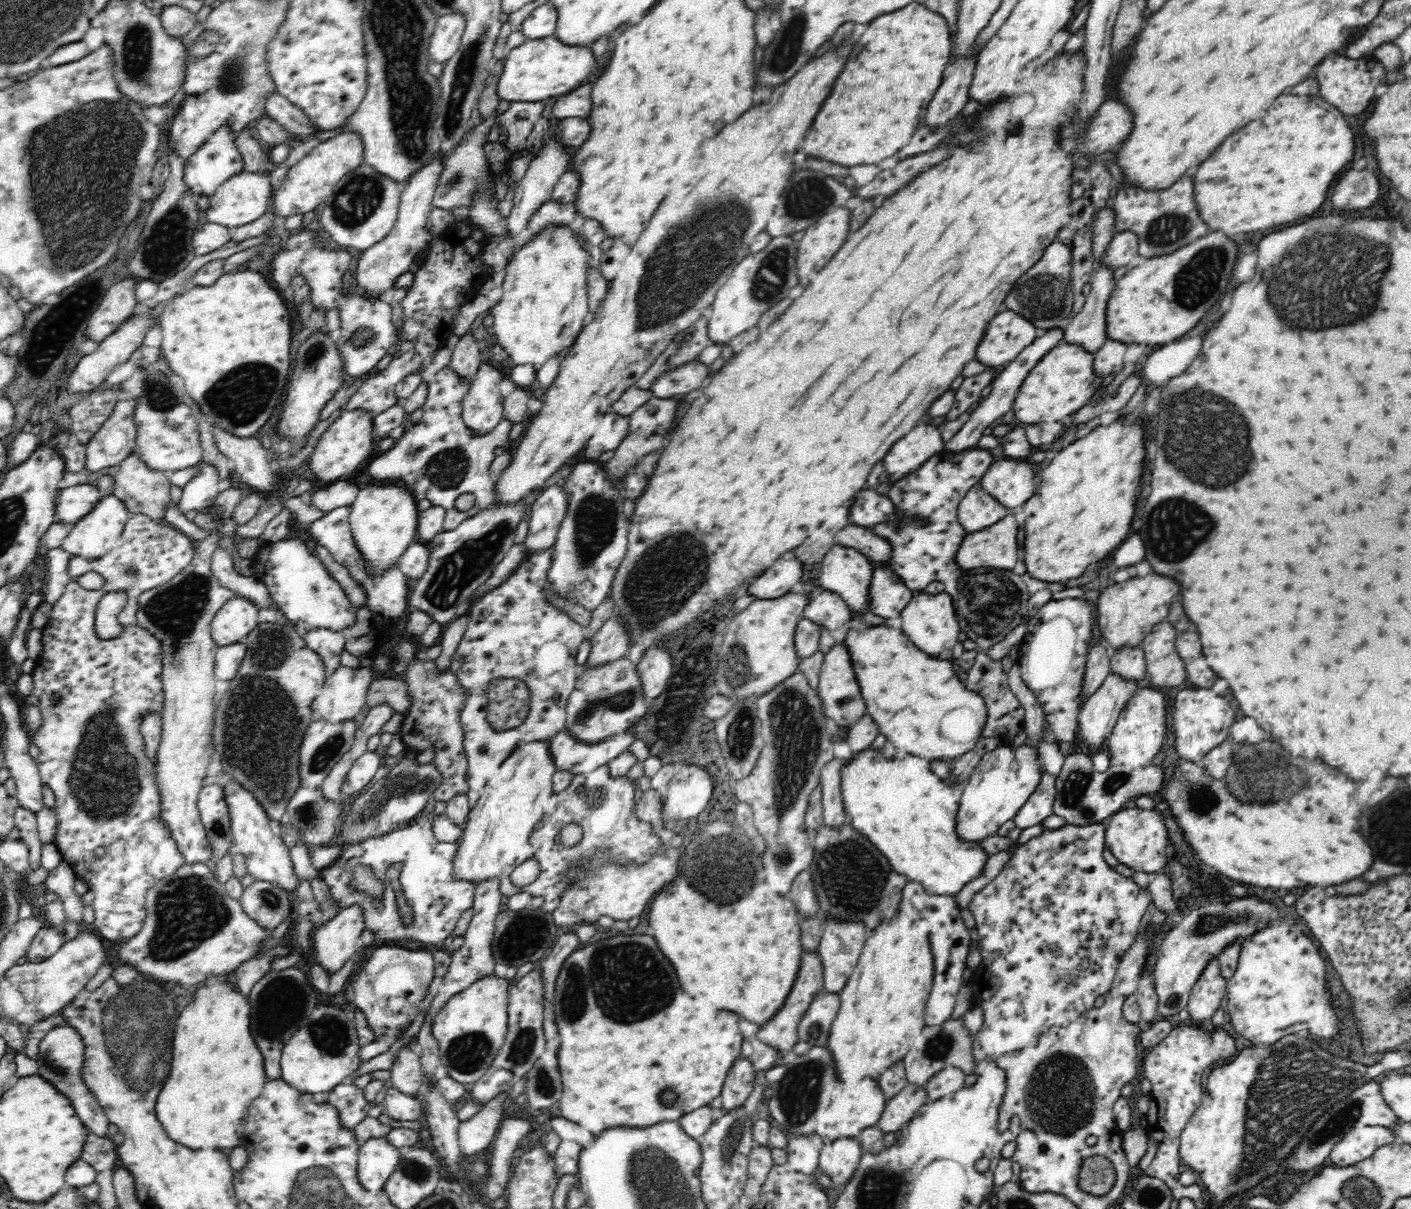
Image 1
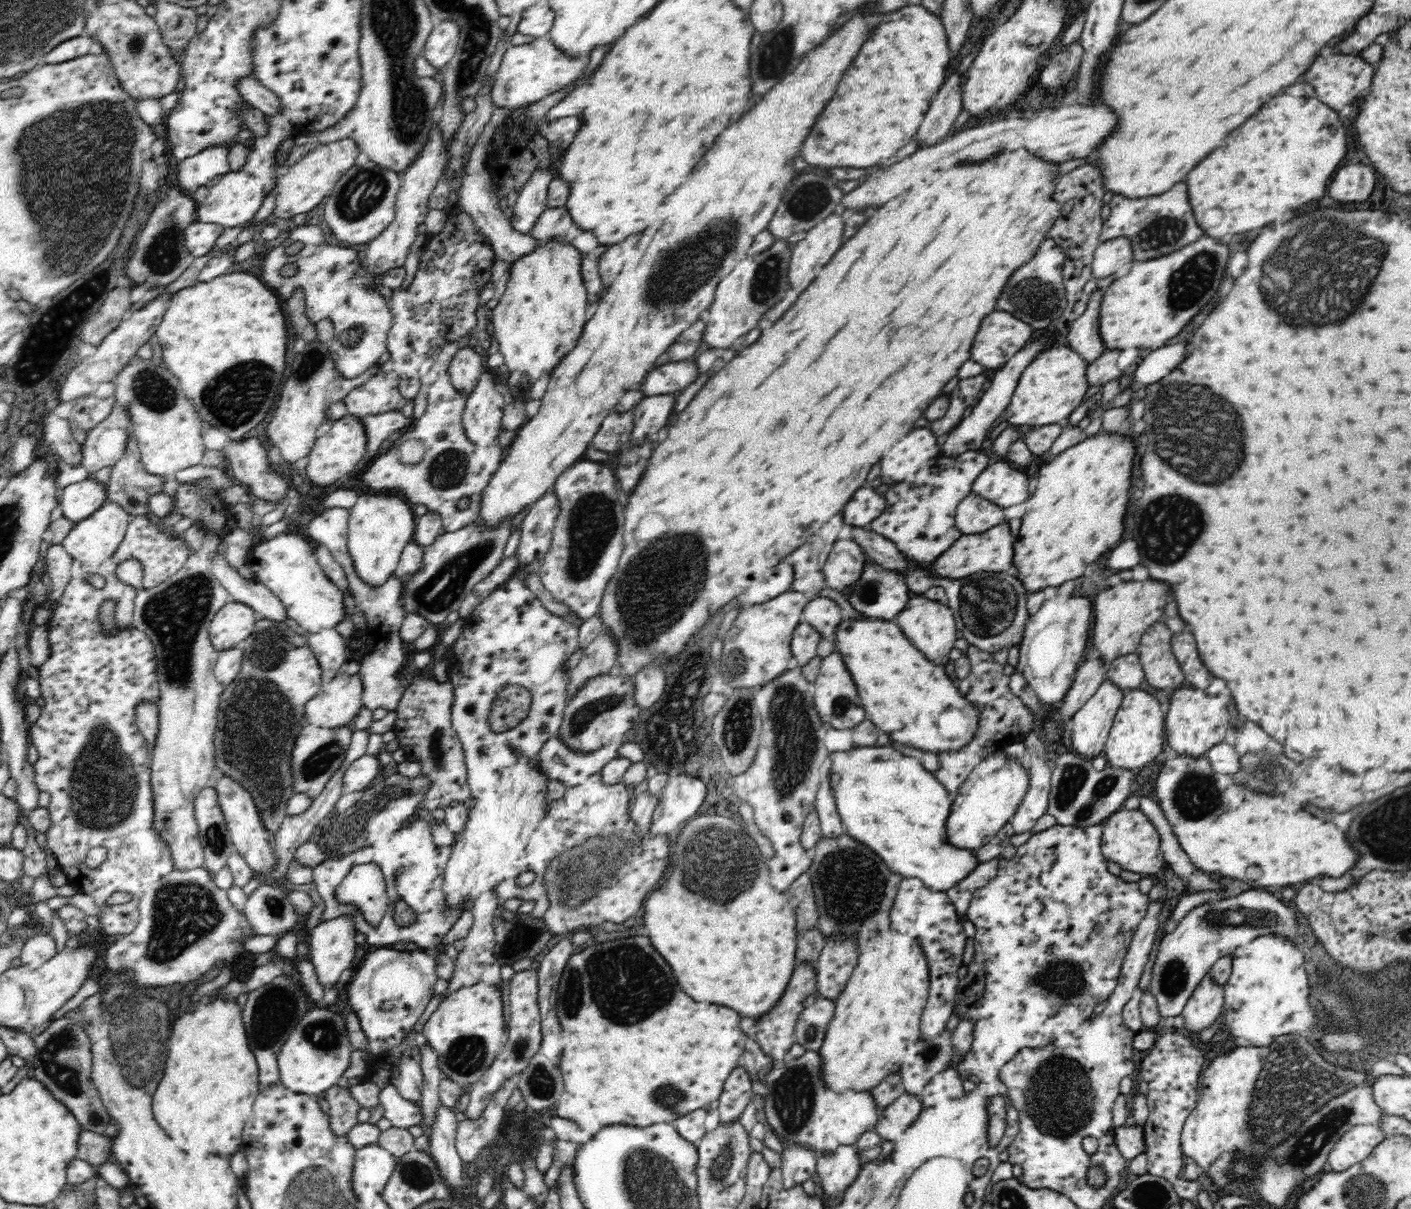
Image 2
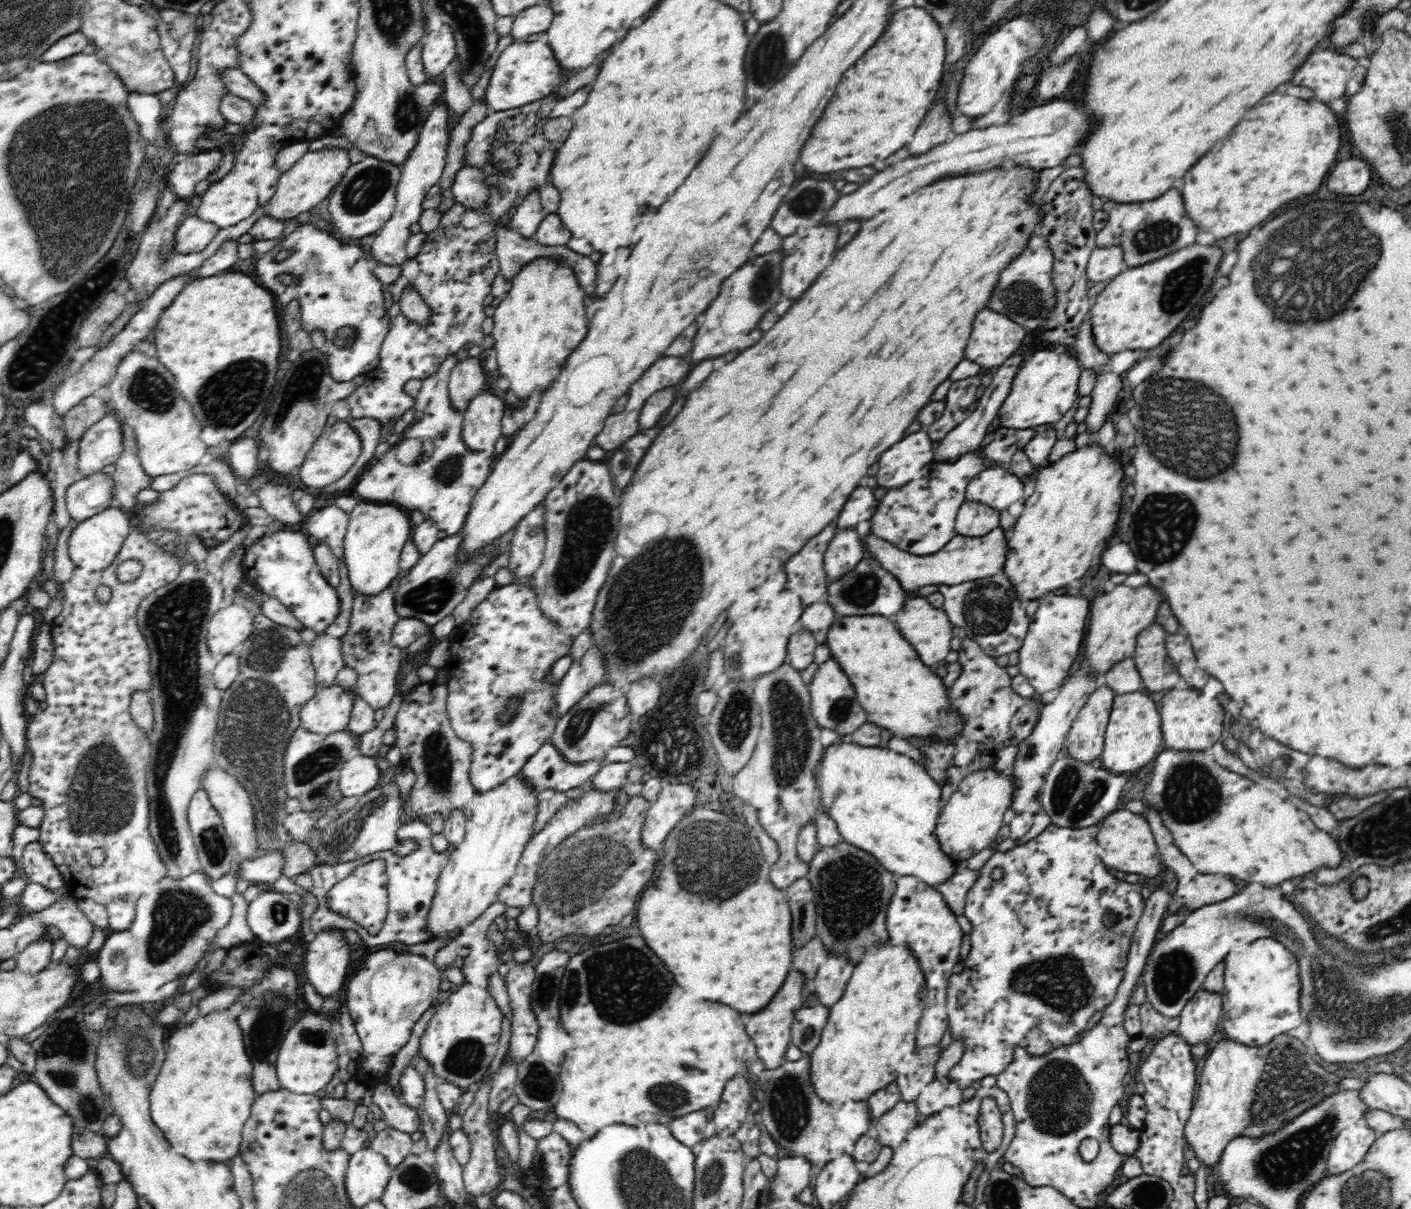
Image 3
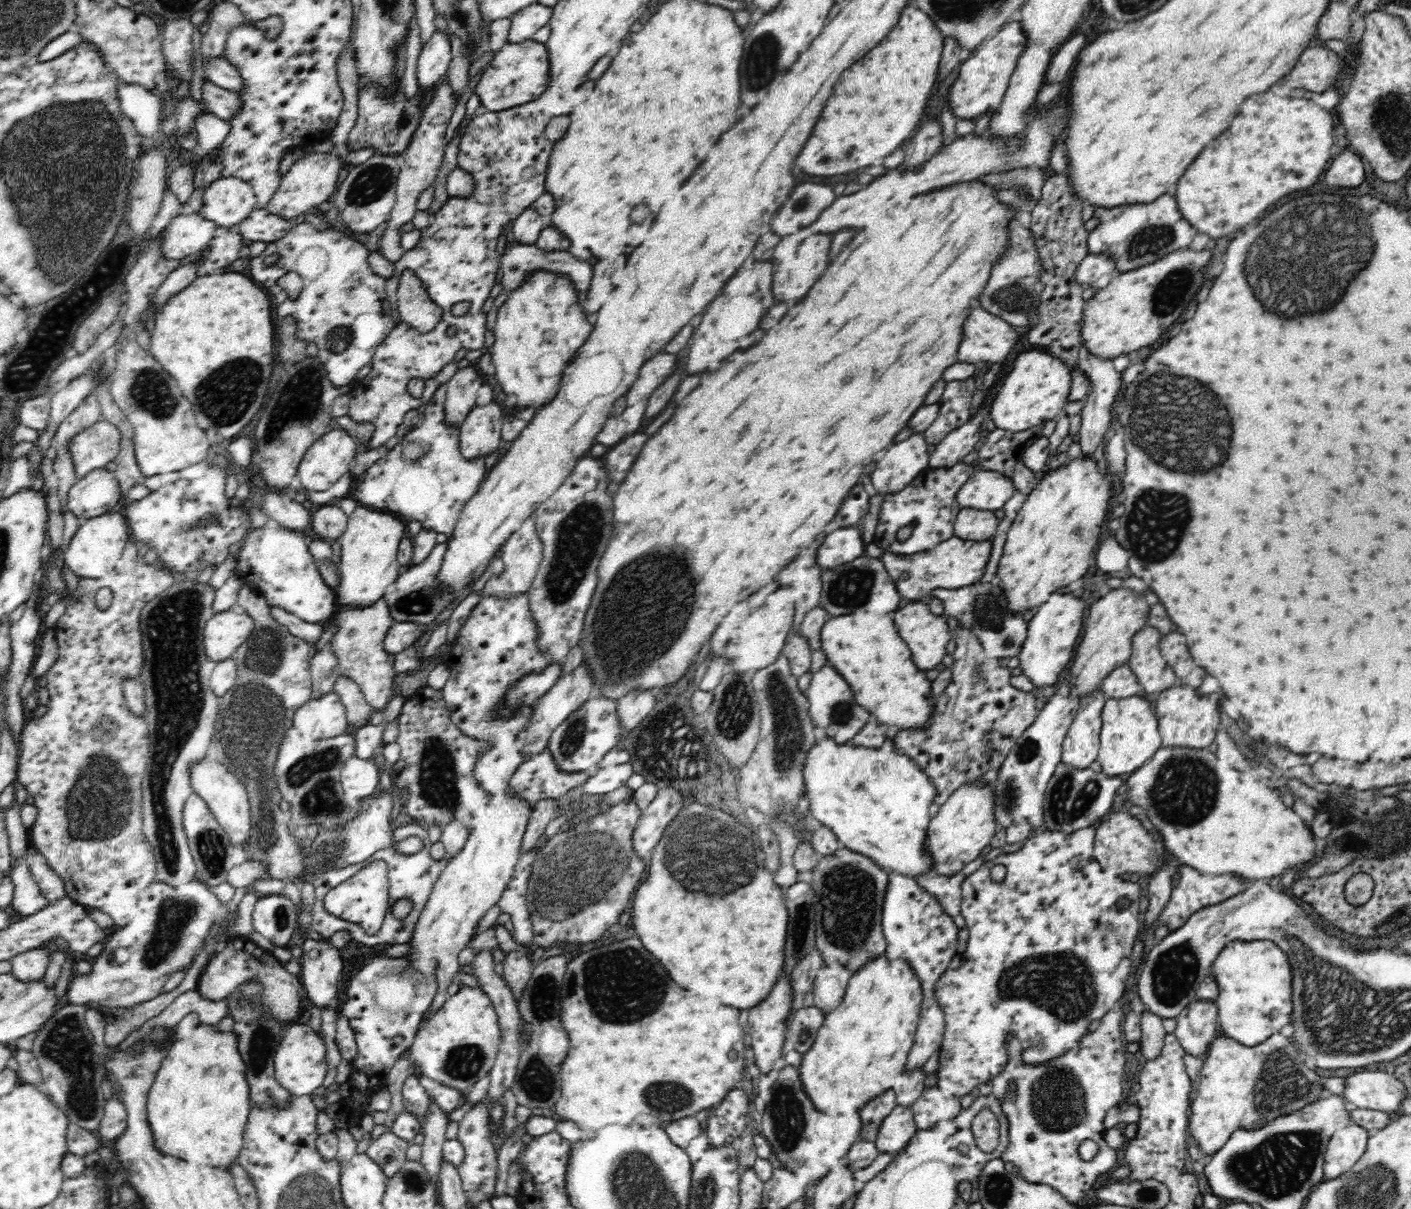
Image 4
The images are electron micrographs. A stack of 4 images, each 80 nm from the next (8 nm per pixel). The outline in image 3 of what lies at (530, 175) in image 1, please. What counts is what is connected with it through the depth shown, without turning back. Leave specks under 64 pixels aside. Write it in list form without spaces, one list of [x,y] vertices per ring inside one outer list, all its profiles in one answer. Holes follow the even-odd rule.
[[[538,189],[530,193],[522,202],[520,207],[516,207],[516,214],[512,218],[511,229],[518,231],[523,237],[534,238],[535,232],[540,228],[542,220],[546,218],[540,205],[540,195]]]

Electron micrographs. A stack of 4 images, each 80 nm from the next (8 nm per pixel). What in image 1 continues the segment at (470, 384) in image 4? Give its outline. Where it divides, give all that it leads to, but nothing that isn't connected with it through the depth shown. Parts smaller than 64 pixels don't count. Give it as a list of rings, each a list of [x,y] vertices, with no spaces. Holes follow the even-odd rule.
[[[470,330],[458,341],[456,348],[453,350],[450,364],[454,373],[458,374],[460,379],[464,379],[468,386],[470,386],[472,379],[483,364],[478,343],[474,341],[472,334],[468,335],[469,332]]]

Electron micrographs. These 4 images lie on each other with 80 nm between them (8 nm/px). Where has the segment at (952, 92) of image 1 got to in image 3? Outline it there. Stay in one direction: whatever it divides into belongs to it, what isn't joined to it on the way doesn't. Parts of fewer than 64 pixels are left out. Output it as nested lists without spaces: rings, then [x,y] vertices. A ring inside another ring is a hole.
[[[938,102],[924,118],[920,128],[914,134],[912,144],[908,146],[912,156],[926,154],[950,140],[952,136],[952,119],[948,115],[944,102]]]

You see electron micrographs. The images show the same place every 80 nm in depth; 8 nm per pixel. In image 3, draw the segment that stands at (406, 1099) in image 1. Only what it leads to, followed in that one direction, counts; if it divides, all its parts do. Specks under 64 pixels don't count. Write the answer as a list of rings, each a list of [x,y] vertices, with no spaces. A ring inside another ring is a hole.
[[[387,1083],[379,1085],[372,1094],[372,1104],[378,1106],[384,1113],[385,1123],[400,1132],[412,1135],[421,1125],[418,1110],[409,1108],[396,1097],[392,1086]]]

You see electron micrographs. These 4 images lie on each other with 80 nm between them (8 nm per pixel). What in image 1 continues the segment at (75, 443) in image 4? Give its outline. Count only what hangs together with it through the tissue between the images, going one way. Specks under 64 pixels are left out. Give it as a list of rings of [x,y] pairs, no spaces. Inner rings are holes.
[[[136,400],[118,401],[110,418],[98,428],[98,432],[86,442],[85,468],[90,472],[97,473],[102,469],[108,469],[120,464],[136,446],[136,425],[134,424],[134,406]]]

